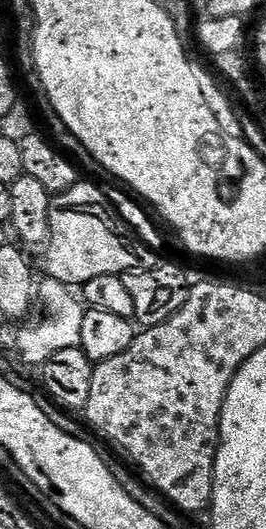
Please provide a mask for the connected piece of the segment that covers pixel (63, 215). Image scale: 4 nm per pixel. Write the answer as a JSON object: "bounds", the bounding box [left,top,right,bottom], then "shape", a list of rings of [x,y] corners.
{"bounds":[44,181,159,285],"shape":[[[85,181],[52,196],[49,238],[44,251],[44,274],[70,285],[84,285],[95,277],[120,276],[124,271],[146,271],[159,263],[158,252],[146,247],[129,230],[111,206],[110,196]]]}

